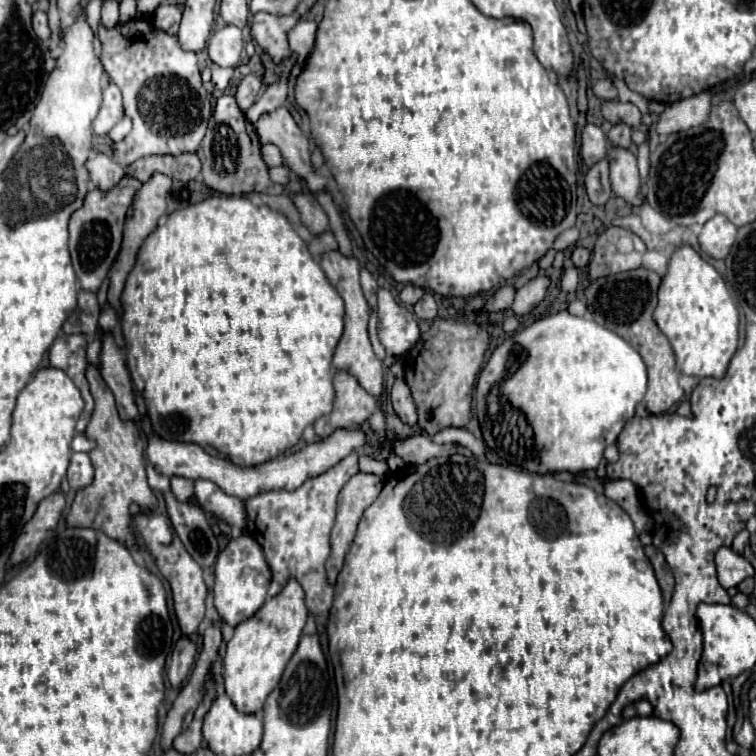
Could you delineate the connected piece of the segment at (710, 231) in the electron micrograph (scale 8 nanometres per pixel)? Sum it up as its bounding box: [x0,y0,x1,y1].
[698,215,736,259]

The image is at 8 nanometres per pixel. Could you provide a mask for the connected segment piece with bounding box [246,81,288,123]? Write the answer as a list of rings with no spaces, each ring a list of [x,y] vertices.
[[[278,81],[278,83],[268,85],[266,91],[264,91],[264,95],[262,95],[262,97],[260,97],[260,99],[246,111],[248,119],[250,119],[252,123],[256,123],[260,115],[278,109],[278,107],[284,103],[284,99],[286,99],[286,87],[288,87],[286,81],[284,81],[284,83]]]

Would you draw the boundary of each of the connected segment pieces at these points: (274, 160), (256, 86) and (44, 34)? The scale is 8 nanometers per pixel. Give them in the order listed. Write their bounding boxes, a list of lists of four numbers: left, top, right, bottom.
[[262,145,284,167],[236,73,262,111],[32,11,50,41]]

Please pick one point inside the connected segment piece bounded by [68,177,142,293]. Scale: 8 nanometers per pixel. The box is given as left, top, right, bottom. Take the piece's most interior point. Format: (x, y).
(96, 228)

